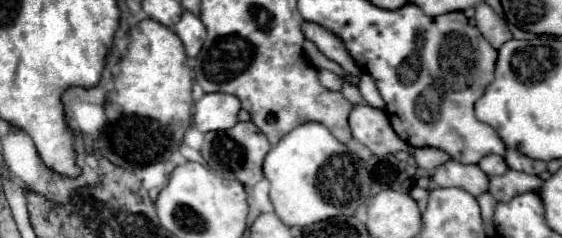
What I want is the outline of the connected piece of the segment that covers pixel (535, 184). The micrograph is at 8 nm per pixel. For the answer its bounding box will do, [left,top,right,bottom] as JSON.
[488,170,542,200]

